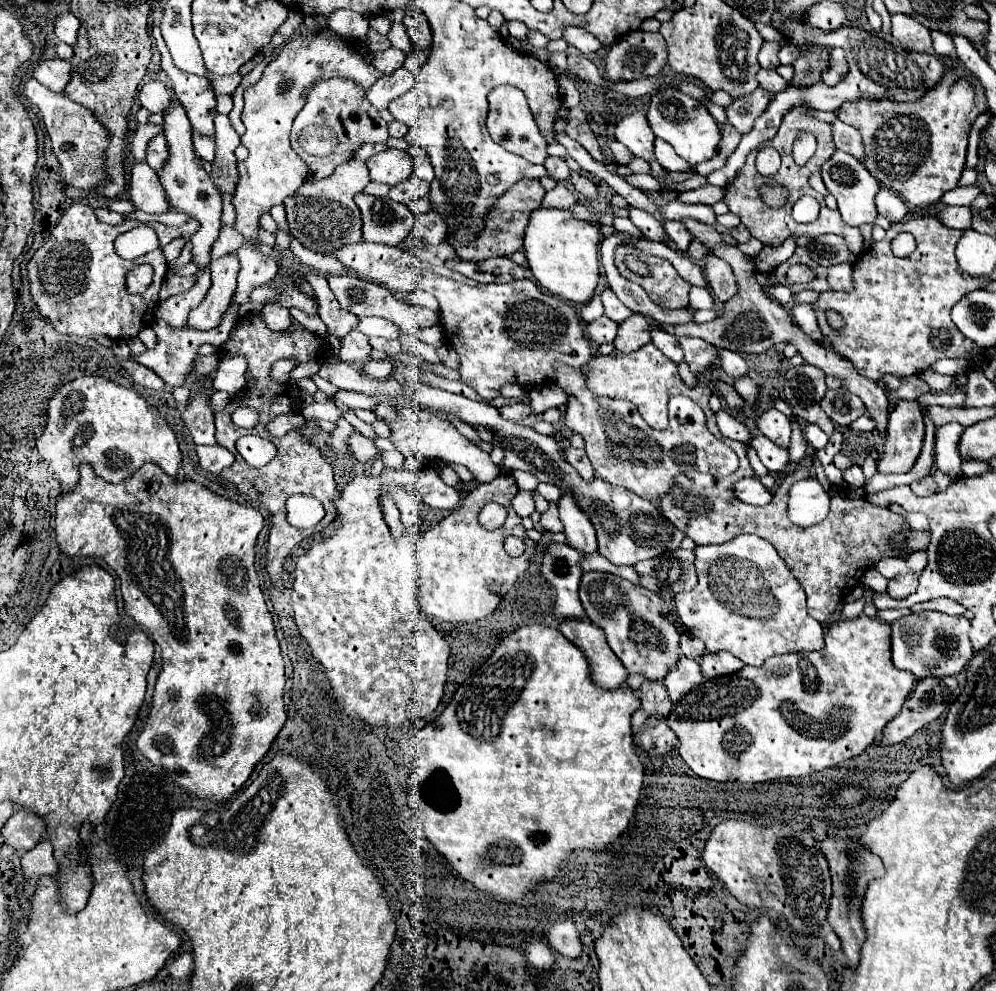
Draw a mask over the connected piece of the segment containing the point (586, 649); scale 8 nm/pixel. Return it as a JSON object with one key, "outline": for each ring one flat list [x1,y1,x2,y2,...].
{"outline":[[566,619,564,623,558,623,558,631,582,649,590,663,590,679,596,683,596,687,610,691,626,685,628,671,608,647,600,627,588,619]]}

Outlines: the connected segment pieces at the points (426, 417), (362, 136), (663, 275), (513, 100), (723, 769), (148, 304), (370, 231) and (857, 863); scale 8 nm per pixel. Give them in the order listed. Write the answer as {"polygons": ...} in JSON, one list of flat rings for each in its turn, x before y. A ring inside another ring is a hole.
{"polygons":[[[402,405,398,407,398,419,388,423,392,435,390,435,390,441,394,443,396,451,400,451,404,457,418,457,418,459,440,459,444,463,460,463,464,467,468,467,474,477,480,481,480,483,488,483,492,481,500,469,498,465,492,463,490,455,482,449,478,449,476,445,472,445,464,435,460,435,456,431,456,427,444,417,444,415,436,415,428,409,420,409,418,405]],[[332,77,326,81,320,81,306,99,306,105,302,107,302,111,296,115,294,119,294,127,290,133,290,141,292,141,292,149,304,159,304,163,308,163,310,173,308,179,324,179,328,175,332,175,332,171,352,159,352,153,364,145,364,143,384,143,388,139,388,123,380,117,378,109,366,99,366,91,354,83,352,79,344,79,344,77]],[[620,245,614,251,614,265,622,277,626,277,632,283,638,283,656,305,688,305,688,293,692,285,678,275,678,271,672,267,670,261,662,257,646,255,630,245],[628,253,640,257,650,267,648,277,638,277,626,269,622,259]],[[498,85,488,93,488,103,490,103,490,113,488,113,486,125,488,125,492,141,496,141,498,145,502,145,506,151,510,151,514,155,528,159,530,163,544,163,544,159,548,157,546,139,542,137,542,133,530,113,524,93,512,85]],[[866,615,838,621,830,625,826,645,820,651,770,657,760,667,746,665,736,675,704,681,704,687,684,697,668,719,668,725,680,739,680,757,694,775,704,779,720,783,764,783,824,771,862,755,886,723,900,713,916,681,912,673,894,667,888,655,888,627,888,623]],[[74,203,66,209,58,225,52,229,50,239,34,253,28,263,34,301,40,313,52,321,56,331,84,337,98,333,112,339,130,339,153,323,162,279,168,271,164,255,160,253,160,249,156,249,128,261,118,257,114,251,114,239,136,225,140,223,102,223,84,203],[140,263,150,263,154,267,154,281,142,295,130,295,124,285,126,273]],[[356,195,356,205,362,213,362,237,368,243,400,245,416,223,416,217,406,205,390,201,388,197]],[[826,839,818,843,820,853,826,857,828,867,830,867,830,877,832,877,832,899,828,907,828,923,836,931,836,935,842,941,842,951,848,959,850,967,856,967,860,959,860,947,864,943,864,929,862,929,862,919,860,919,860,903,864,897,864,891,868,887,868,881,874,877,880,877,884,873,884,865,876,855,870,851,864,851,860,843,856,841,840,841,840,839]]]}

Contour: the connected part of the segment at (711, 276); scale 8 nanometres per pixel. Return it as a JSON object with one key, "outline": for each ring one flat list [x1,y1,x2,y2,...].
{"outline":[[706,255,704,271,706,271,706,279,708,279,710,289,714,291,714,295,722,303,730,301,730,297,736,295,736,291,738,291,736,277,732,273,732,267,724,259,720,259,716,255]]}

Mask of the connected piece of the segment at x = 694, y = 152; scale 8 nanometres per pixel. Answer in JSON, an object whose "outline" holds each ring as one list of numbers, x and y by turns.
{"outline":[[666,87,652,95,646,117,654,135,670,143,674,151,690,165,698,165,714,157,720,143,720,127,700,101,680,93,676,87]]}

